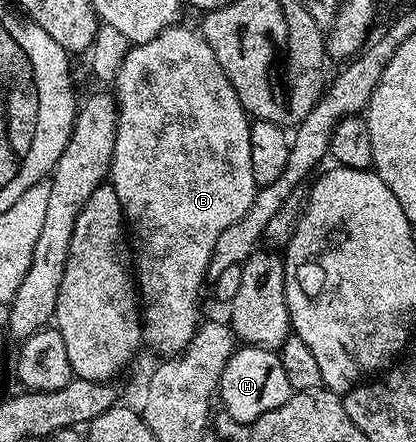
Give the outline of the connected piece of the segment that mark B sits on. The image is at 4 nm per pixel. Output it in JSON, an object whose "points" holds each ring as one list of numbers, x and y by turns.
{"points":[[183,24,166,27,147,42,131,45,118,68,118,75,112,79,112,90,118,104,118,127,116,128,116,148,110,161,109,185,114,187,116,196,120,196,122,216,128,227,128,238,132,243,132,262,136,267,136,285,140,295,140,317,142,319,142,336,145,345,151,346,158,356,175,356,182,353,198,331,198,293,206,282,206,269,212,256,216,240,224,228,231,227,252,208,254,195,259,190,252,176,252,140,250,139,251,119,236,96,224,68,216,60,216,52,207,44,197,29,189,30]]}

